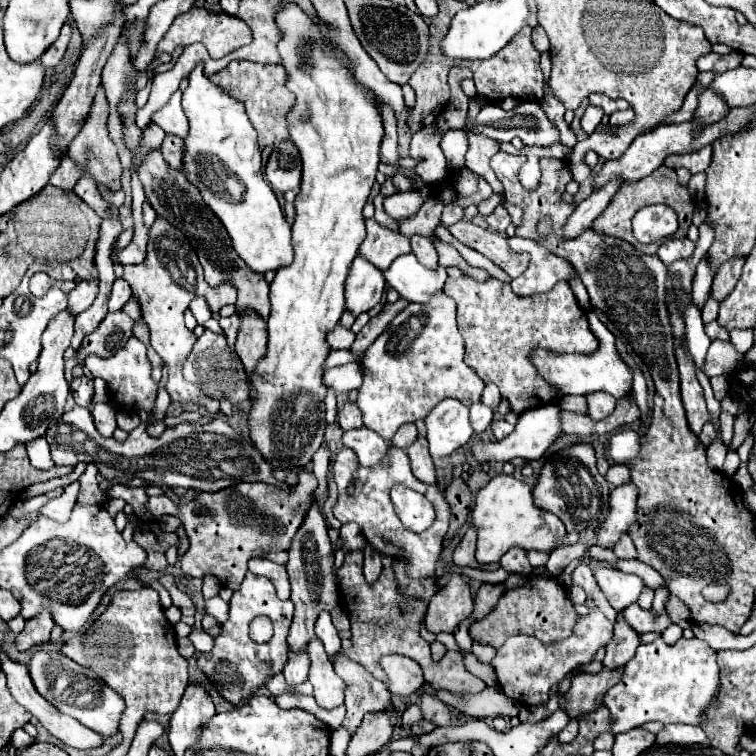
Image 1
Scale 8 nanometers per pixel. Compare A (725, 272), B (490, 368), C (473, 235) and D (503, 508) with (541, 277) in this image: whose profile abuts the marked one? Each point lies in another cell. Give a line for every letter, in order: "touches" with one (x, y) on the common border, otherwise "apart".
A: apart
B: touches (536, 293)
C: touches (518, 252)
D: apart

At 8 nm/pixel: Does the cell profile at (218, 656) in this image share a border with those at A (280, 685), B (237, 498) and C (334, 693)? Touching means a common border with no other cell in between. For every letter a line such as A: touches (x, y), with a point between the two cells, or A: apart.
A: touches (272, 677)
B: touches (241, 582)
C: apart

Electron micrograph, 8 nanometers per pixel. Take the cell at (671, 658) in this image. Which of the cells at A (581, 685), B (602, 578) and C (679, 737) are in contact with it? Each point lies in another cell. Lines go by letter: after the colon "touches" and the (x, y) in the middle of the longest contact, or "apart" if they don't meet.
A: touches (612, 686)
B: apart
C: touches (683, 723)

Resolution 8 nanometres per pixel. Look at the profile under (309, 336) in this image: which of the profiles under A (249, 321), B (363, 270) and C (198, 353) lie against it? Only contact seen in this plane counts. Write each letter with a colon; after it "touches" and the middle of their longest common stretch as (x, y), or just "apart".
A: touches (266, 349)
B: touches (345, 281)
C: touches (250, 389)

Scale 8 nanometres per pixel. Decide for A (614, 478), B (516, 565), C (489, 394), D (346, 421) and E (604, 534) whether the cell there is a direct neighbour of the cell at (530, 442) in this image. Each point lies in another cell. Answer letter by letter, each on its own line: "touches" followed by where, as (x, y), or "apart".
A: apart
B: apart
C: apart
D: apart
E: apart

